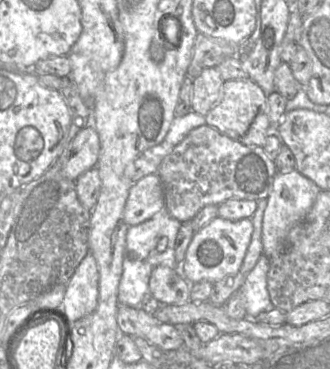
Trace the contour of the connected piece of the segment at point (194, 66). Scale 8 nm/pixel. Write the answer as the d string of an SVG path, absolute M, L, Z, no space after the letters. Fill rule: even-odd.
M198 33L187 76L196 78L204 69L216 67L227 58L234 57L237 54L238 44Z

